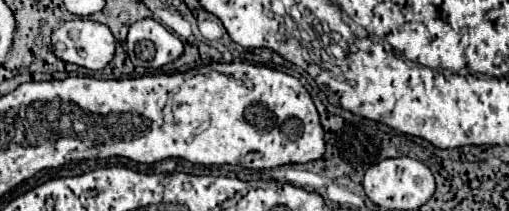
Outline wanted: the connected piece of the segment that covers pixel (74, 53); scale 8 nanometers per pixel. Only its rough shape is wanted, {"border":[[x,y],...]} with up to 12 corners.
{"border":[[73,19],[53,31],[67,63],[101,71],[115,55],[103,23]]}

